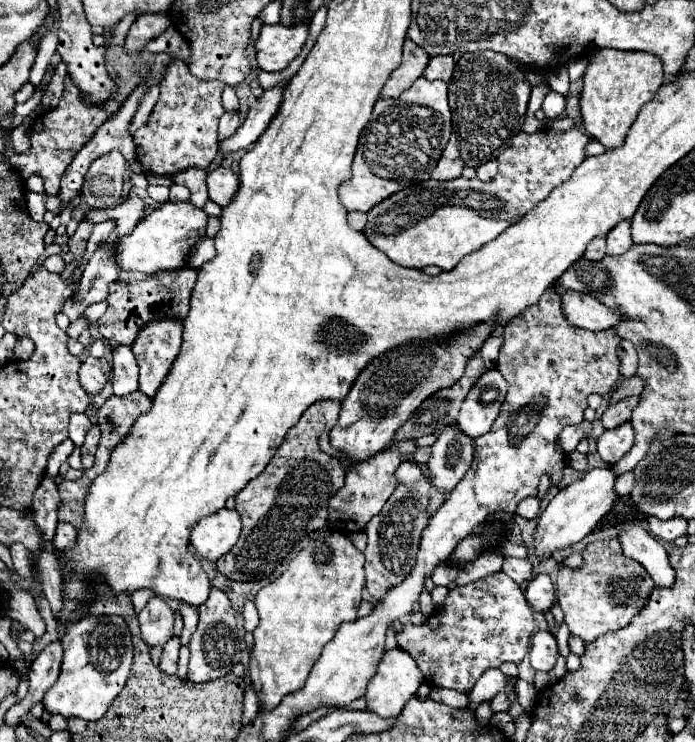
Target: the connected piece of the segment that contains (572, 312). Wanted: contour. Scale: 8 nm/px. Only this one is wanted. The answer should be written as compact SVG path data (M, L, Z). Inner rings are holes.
M581 291L561 293L561 309L571 325L583 329L609 329L621 319L617 313L599 303L595 297Z

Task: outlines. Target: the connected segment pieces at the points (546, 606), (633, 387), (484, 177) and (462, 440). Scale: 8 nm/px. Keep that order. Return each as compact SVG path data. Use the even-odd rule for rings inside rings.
M537 575L529 581L527 589L525 589L525 597L529 601L529 605L537 611L549 611L551 605L555 603L555 587L549 575Z
M639 377L623 379L623 381L619 383L619 389L615 389L615 391L611 393L607 405L615 405L615 403L619 403L619 401L625 399L625 397L633 397L633 395L637 397L637 395L641 395L643 387L645 387L645 383L643 383Z
M495 159L477 167L477 179L481 179L481 181L491 181L491 179L497 177L497 173L499 171L497 171L497 161Z
M447 427L431 447L429 473L431 483L443 495L449 495L473 461L473 439L457 427Z

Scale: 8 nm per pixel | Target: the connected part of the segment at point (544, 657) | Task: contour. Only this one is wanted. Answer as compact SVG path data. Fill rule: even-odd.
M537 631L531 639L529 657L531 657L531 665L535 671L549 673L555 667L557 657L559 657L555 637L549 631Z

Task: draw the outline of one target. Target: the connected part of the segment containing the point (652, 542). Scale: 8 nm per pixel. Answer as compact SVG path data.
M641 525L623 527L623 531L619 533L619 541L621 541L623 553L639 561L653 577L657 587L671 587L675 583L675 571L669 563L667 551Z

